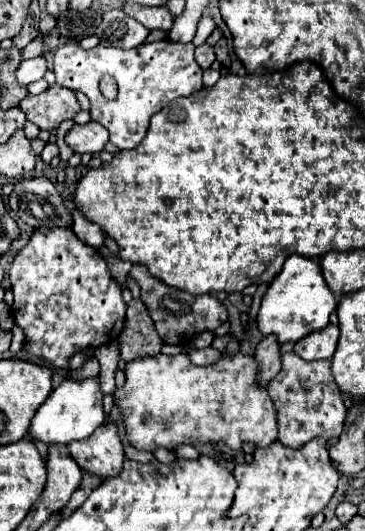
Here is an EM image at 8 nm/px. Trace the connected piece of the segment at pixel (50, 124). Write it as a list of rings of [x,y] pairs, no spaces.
[[[51,84],[37,96],[25,96],[19,108],[25,112],[29,122],[37,124],[41,130],[53,132],[63,120],[69,120],[79,112],[79,100],[73,90]]]

